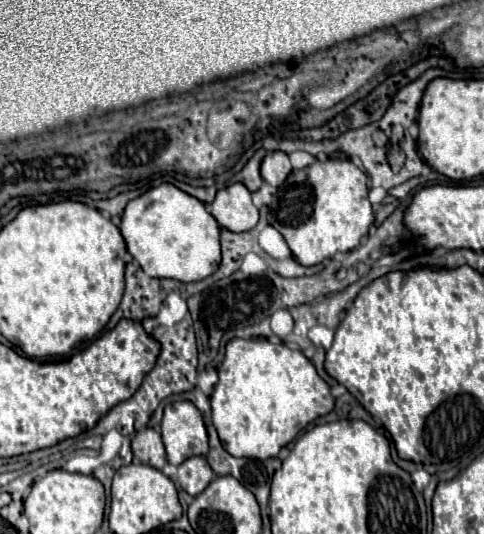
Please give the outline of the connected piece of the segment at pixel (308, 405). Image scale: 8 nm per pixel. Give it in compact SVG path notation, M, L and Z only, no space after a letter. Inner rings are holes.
M266 338L230 340L218 378L210 396L212 424L224 450L238 458L278 456L280 448L292 442L302 428L335 407L330 387L302 352L290 350L286 344L272 344Z

